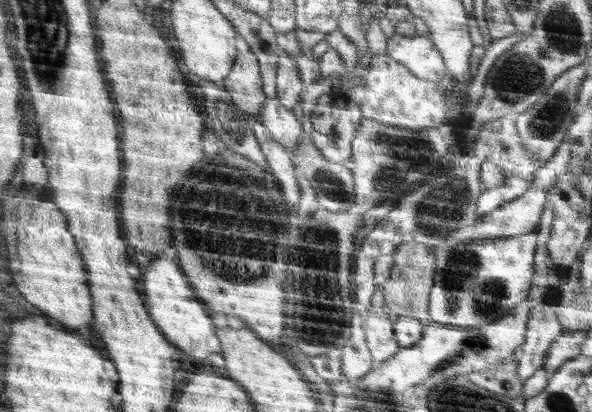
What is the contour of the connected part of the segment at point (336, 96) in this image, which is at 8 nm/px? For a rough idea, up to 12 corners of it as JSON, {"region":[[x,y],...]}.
{"region":[[321,95],[310,116],[314,146],[348,164],[363,123],[360,102]]}

